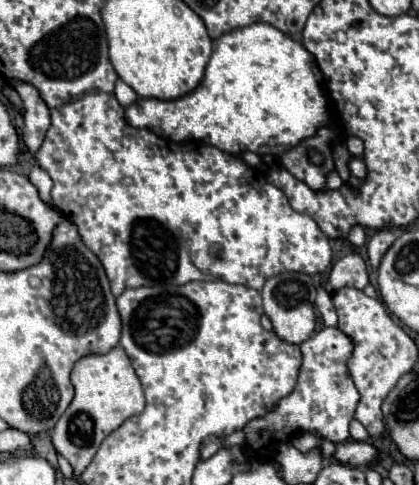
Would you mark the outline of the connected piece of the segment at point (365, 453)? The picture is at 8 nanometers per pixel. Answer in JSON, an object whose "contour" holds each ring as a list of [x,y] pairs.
{"contour":[[[344,442],[336,446],[336,454],[334,458],[342,464],[350,464],[350,466],[368,466],[370,462],[374,462],[378,458],[378,450],[368,444],[368,442]]]}

